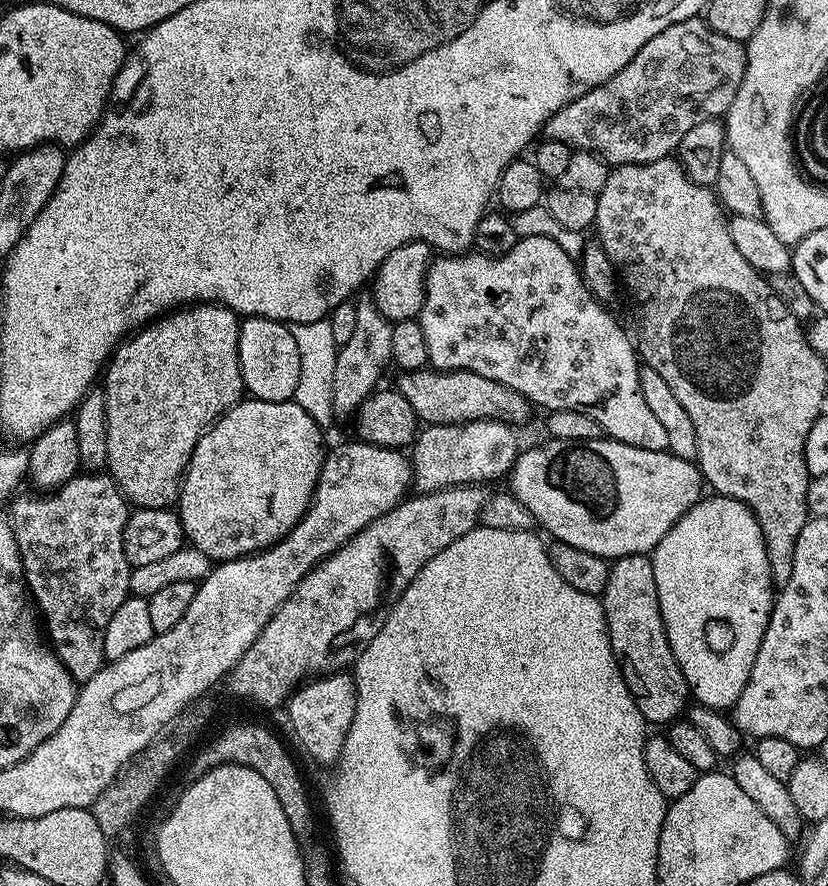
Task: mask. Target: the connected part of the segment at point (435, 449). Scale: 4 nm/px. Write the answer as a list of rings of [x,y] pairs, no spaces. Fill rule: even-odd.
[[[468,420],[465,424],[429,424],[419,429],[410,448],[417,493],[443,488],[480,486],[483,480],[507,477],[512,471],[522,444],[516,441],[517,429],[497,420]]]

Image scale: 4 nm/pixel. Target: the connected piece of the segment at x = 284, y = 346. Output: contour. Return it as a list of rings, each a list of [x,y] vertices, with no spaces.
[[[250,316],[240,321],[238,358],[244,379],[244,391],[251,399],[266,402],[286,402],[298,390],[298,342],[294,342],[291,327],[283,320]]]

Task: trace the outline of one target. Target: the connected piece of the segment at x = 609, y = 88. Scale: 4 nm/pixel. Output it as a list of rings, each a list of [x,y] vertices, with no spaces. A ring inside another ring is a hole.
[[[695,16],[686,22],[674,22],[674,26],[666,26],[662,34],[650,38],[614,78],[562,106],[544,125],[543,135],[549,140],[571,144],[576,150],[595,152],[609,166],[649,164],[663,156],[672,156],[679,149],[686,130],[727,113],[730,102],[734,102],[734,94],[738,94],[738,86],[742,86],[747,61],[745,45],[734,38],[726,38],[726,34],[718,34],[707,19]]]

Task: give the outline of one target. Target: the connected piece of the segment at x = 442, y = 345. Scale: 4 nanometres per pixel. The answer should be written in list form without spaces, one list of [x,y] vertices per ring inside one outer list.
[[[526,237],[526,238],[520,238],[520,239],[517,239],[517,242],[516,242],[516,244],[515,244],[515,245],[514,245],[514,247],[512,247],[512,249],[510,249],[510,251],[509,251],[509,252],[507,252],[507,253],[506,253],[506,254],[502,254],[502,255],[501,255],[501,256],[485,256],[485,255],[484,255],[484,253],[483,253],[483,252],[481,252],[481,251],[479,251],[479,250],[469,250],[469,251],[467,251],[467,252],[465,252],[465,253],[463,253],[463,254],[440,254],[440,255],[437,255],[437,256],[436,256],[436,257],[435,257],[435,259],[433,259],[433,261],[432,261],[432,263],[431,263],[431,264],[429,264],[429,266],[428,266],[428,277],[427,277],[427,278],[426,278],[426,294],[425,294],[425,295],[424,295],[424,305],[423,305],[423,306],[422,306],[422,310],[421,310],[421,311],[420,311],[420,314],[419,314],[419,317],[418,317],[418,319],[419,319],[419,321],[420,321],[420,325],[421,325],[421,326],[422,326],[422,332],[423,332],[423,333],[424,333],[424,334],[426,334],[426,346],[427,346],[427,347],[429,347],[429,349],[430,349],[430,354],[429,354],[429,355],[428,355],[428,362],[429,362],[429,365],[431,365],[431,367],[433,367],[433,368],[435,368],[435,369],[437,369],[437,370],[439,370],[439,371],[441,371],[441,372],[473,372],[473,373],[474,373],[474,374],[482,374],[482,378],[494,378],[494,382],[502,382],[502,383],[503,383],[503,384],[505,384],[505,385],[506,385],[506,386],[510,386],[510,387],[511,387],[511,388],[513,388],[513,389],[514,389],[514,390],[518,390],[518,394],[522,394],[522,395],[523,395],[523,396],[525,396],[525,398],[526,398],[526,399],[527,399],[527,400],[528,400],[528,403],[529,403],[529,405],[532,405],[532,406],[535,406],[535,407],[536,407],[536,404],[537,404],[537,406],[538,406],[538,407],[540,407],[540,408],[544,408],[544,409],[543,409],[543,410],[547,410],[547,411],[548,411],[548,412],[557,412],[557,411],[558,411],[558,410],[578,410],[578,411],[579,411],[579,412],[581,412],[581,413],[582,413],[582,414],[590,414],[590,418],[594,418],[594,422],[598,422],[598,423],[599,423],[599,424],[600,424],[600,430],[601,430],[601,433],[603,433],[603,435],[604,435],[604,436],[605,436],[605,437],[608,437],[608,438],[611,438],[611,439],[614,439],[614,440],[617,440],[617,441],[618,441],[618,442],[626,442],[626,443],[627,443],[627,444],[629,444],[629,445],[630,445],[630,446],[638,446],[638,447],[639,447],[639,448],[641,448],[641,449],[642,449],[642,450],[658,450],[658,451],[659,451],[659,452],[663,452],[663,451],[665,451],[665,449],[667,449],[667,447],[668,447],[668,443],[667,443],[667,442],[666,442],[666,430],[665,430],[665,429],[664,429],[664,428],[663,428],[663,427],[662,427],[662,425],[660,425],[660,424],[659,424],[659,422],[658,422],[658,418],[654,418],[654,413],[652,413],[652,412],[651,412],[651,410],[650,410],[650,406],[646,406],[646,398],[642,398],[642,390],[641,390],[641,389],[640,389],[640,370],[641,370],[641,367],[642,367],[642,364],[641,364],[641,361],[640,361],[640,360],[639,360],[639,359],[638,359],[638,348],[637,348],[637,345],[636,345],[636,344],[635,344],[635,343],[634,343],[634,340],[633,340],[633,337],[632,337],[632,336],[631,336],[631,335],[630,335],[630,332],[629,332],[629,336],[630,336],[630,337],[628,337],[628,332],[627,332],[627,330],[626,330],[626,329],[624,329],[624,328],[623,328],[623,326],[622,326],[622,325],[620,325],[620,324],[619,324],[619,322],[618,322],[618,321],[616,321],[616,320],[615,320],[615,318],[614,318],[614,317],[612,317],[612,316],[611,316],[611,314],[610,314],[610,313],[608,313],[608,312],[607,312],[607,310],[606,310],[606,309],[604,309],[604,308],[607,308],[607,307],[605,307],[605,305],[604,305],[604,304],[603,304],[603,303],[601,303],[601,301],[599,301],[599,300],[597,300],[597,299],[596,299],[596,297],[595,297],[595,296],[594,296],[594,295],[593,295],[593,293],[592,293],[592,291],[591,291],[591,289],[589,289],[589,288],[588,288],[588,285],[587,285],[587,284],[586,284],[586,283],[585,283],[585,280],[584,280],[584,274],[583,274],[583,272],[581,272],[581,270],[580,270],[580,266],[579,266],[579,263],[577,263],[577,261],[576,261],[576,260],[575,260],[575,259],[572,259],[572,257],[571,257],[571,256],[569,256],[569,254],[566,254],[566,252],[565,252],[565,251],[564,251],[564,250],[562,250],[562,246],[560,246],[560,245],[559,245],[559,244],[558,244],[558,242],[556,242],[556,241],[552,241],[552,240],[551,240],[551,239],[550,239],[550,238],[548,238],[548,237]]]

